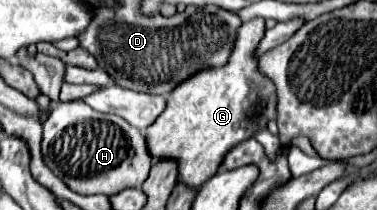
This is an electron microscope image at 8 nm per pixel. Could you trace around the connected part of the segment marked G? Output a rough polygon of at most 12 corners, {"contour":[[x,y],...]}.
{"contour":[[265,20],[237,30],[227,64],[167,94],[153,158],[199,188],[277,118],[259,70]]}

